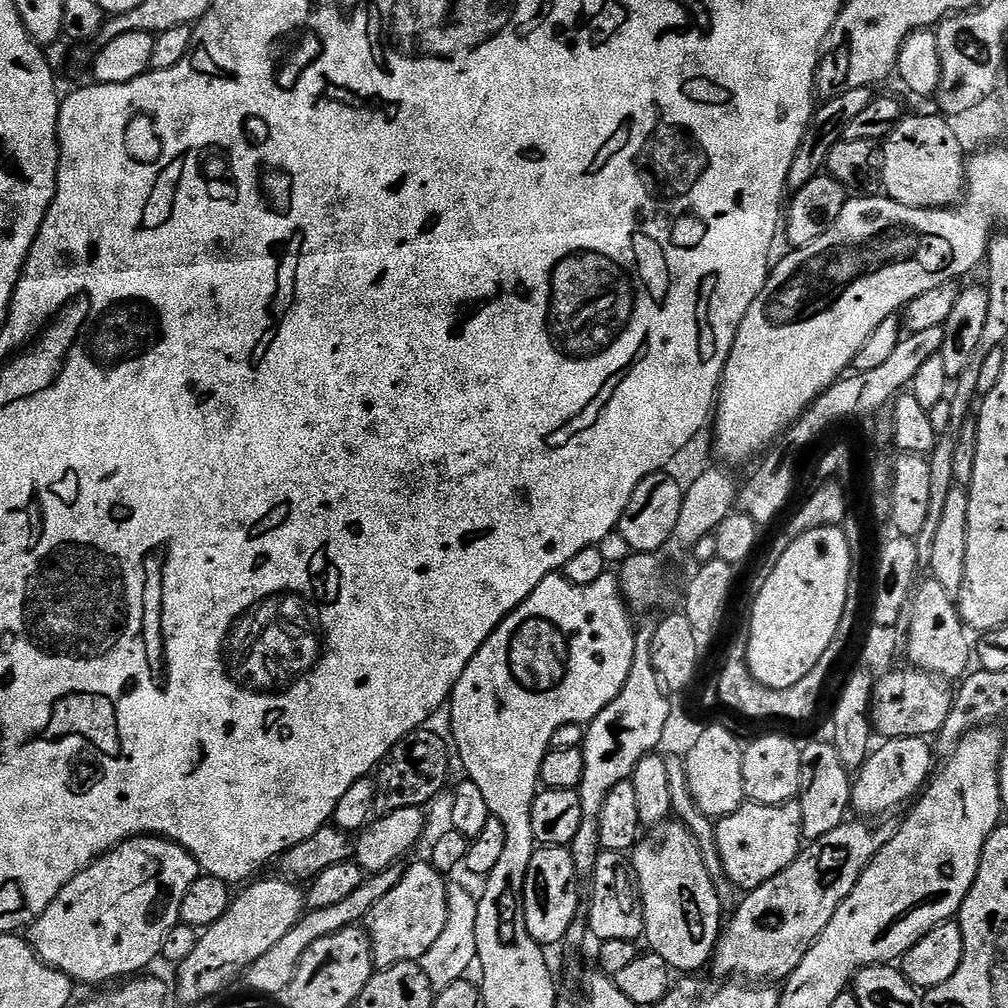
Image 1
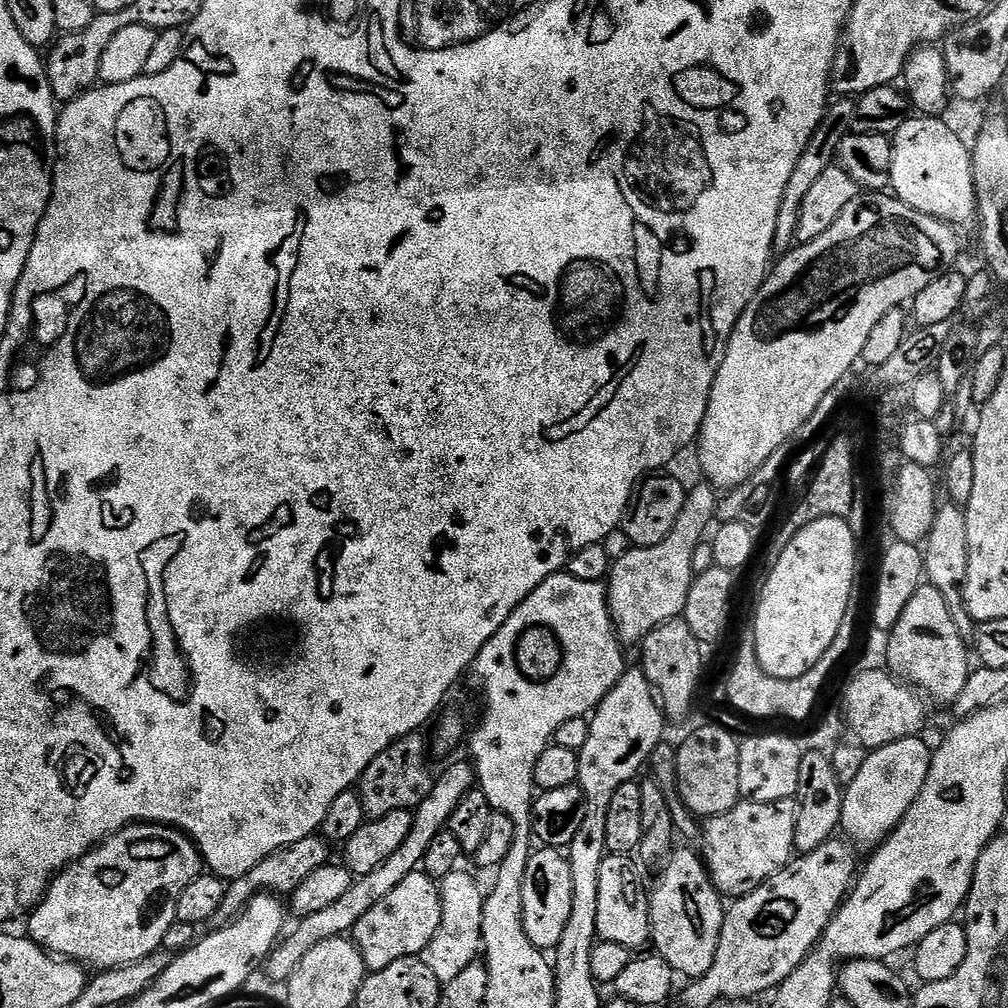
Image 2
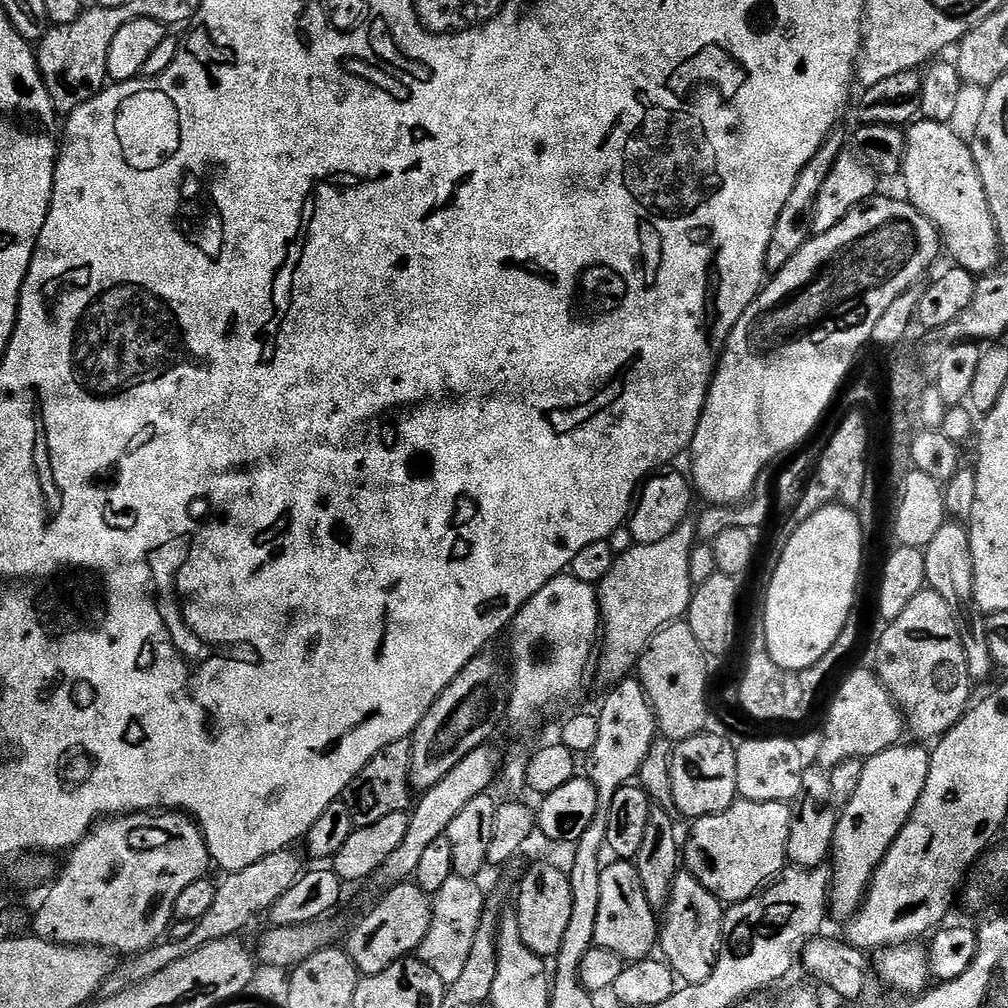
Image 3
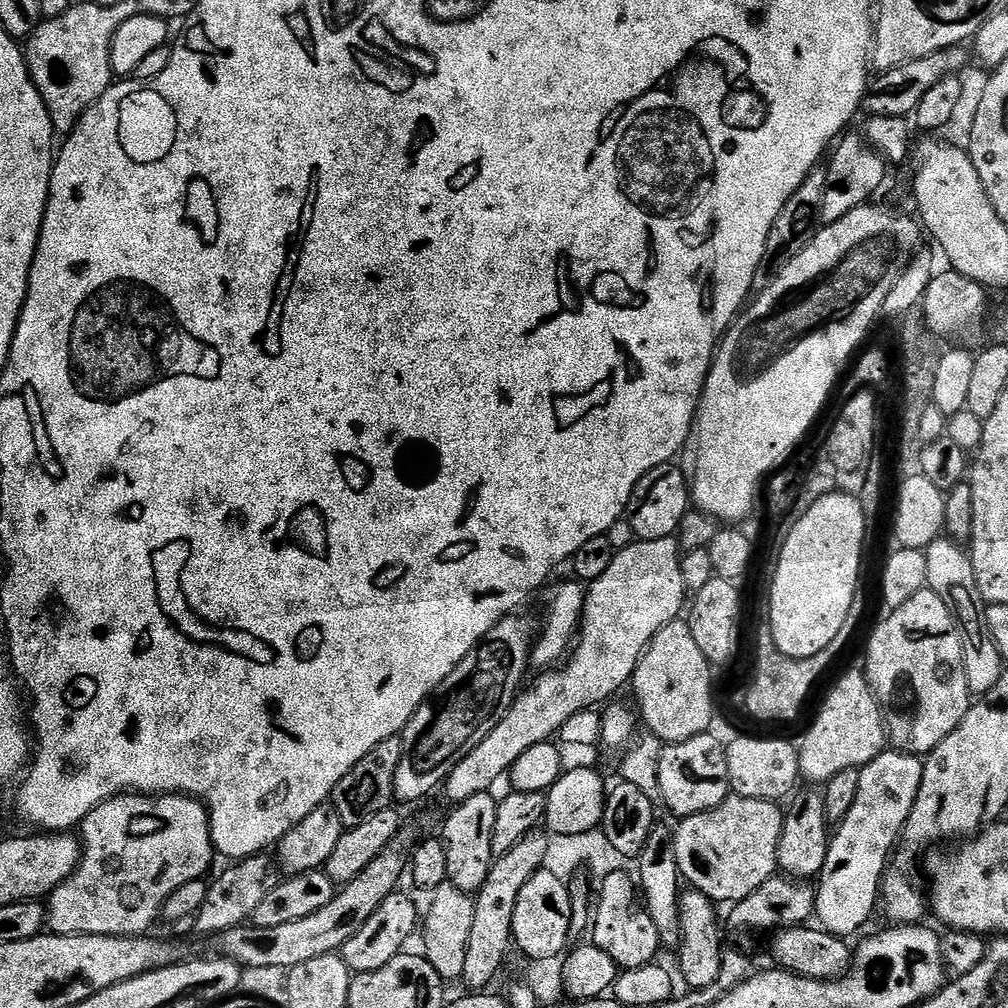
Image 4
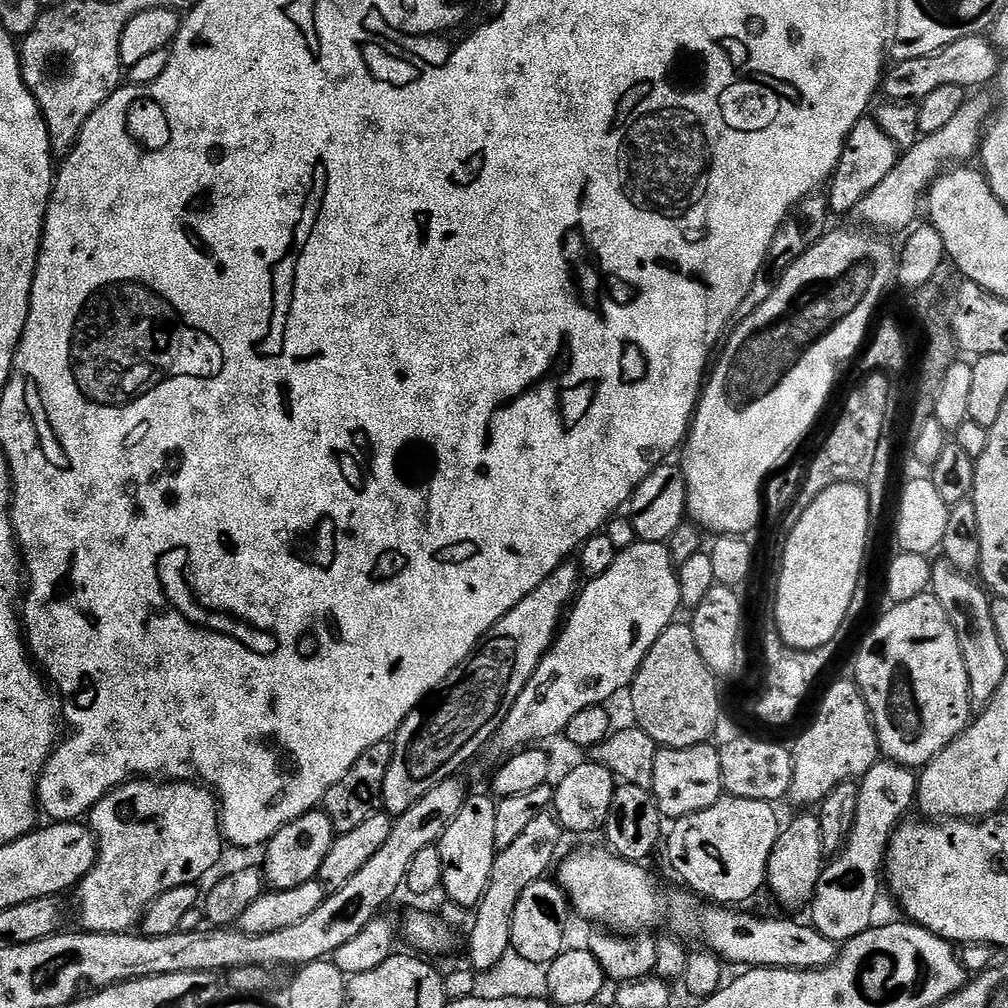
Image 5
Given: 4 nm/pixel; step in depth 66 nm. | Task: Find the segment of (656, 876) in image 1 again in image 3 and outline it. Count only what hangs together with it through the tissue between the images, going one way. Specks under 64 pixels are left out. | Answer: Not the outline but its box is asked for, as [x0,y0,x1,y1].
[659,870,725,984]

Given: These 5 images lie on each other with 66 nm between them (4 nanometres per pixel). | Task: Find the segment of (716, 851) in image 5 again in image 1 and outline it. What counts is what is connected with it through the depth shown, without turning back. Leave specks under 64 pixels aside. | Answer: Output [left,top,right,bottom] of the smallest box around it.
[715,802,804,894]

